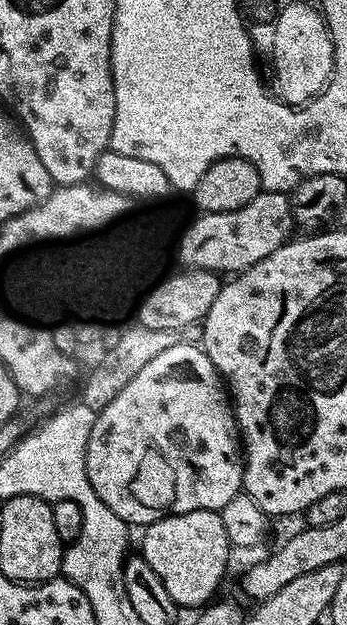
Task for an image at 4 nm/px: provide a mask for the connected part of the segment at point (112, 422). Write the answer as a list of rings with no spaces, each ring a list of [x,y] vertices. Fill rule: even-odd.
[[[190,344],[175,345],[166,352],[161,352],[151,360],[134,380],[130,380],[126,388],[118,393],[118,396],[107,404],[103,411],[97,413],[96,423],[90,432],[90,440],[86,448],[86,472],[94,492],[129,527],[143,528],[152,522],[163,518],[169,518],[171,514],[185,514],[195,510],[215,510],[220,512],[223,507],[234,499],[236,494],[241,493],[244,485],[244,459],[242,457],[242,435],[236,420],[236,411],[232,405],[232,399],[226,389],[226,383],[214,368],[208,353],[199,345]]]

